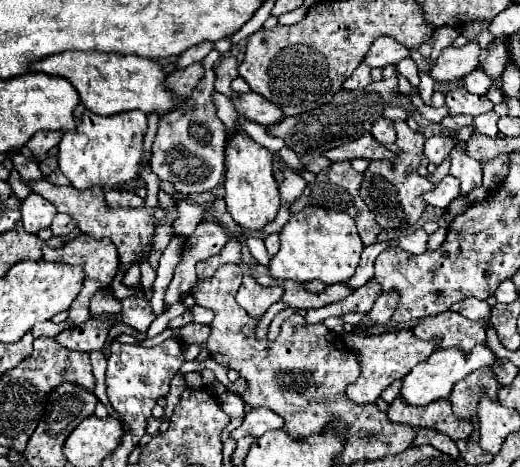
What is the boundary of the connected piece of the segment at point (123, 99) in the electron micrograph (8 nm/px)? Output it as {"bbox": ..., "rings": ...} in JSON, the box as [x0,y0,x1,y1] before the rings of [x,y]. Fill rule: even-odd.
{"bbox":[30,52,176,114],"rings":[[[62,52],[36,60],[30,66],[32,72],[44,72],[52,76],[66,78],[78,92],[80,102],[94,114],[120,114],[128,110],[150,112],[170,112],[176,108],[174,96],[164,88],[166,74],[158,62],[144,60],[138,56],[118,56],[118,54],[100,54],[100,52]]]}

